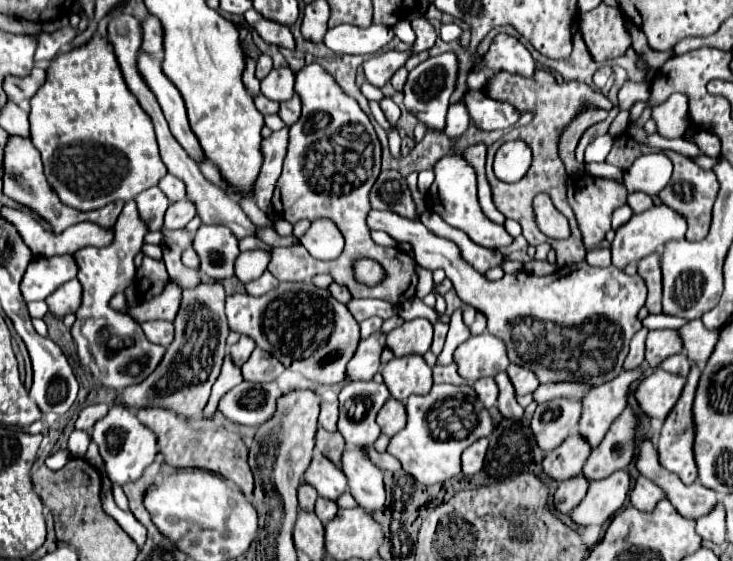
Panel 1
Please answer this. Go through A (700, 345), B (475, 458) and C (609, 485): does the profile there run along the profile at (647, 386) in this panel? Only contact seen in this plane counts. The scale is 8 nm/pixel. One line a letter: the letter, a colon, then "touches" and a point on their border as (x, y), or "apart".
A: apart
B: apart
C: apart

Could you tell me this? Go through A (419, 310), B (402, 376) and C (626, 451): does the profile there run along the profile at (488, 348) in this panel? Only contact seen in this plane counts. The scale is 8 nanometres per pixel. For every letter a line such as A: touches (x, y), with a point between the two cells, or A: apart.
A: apart
B: apart
C: apart

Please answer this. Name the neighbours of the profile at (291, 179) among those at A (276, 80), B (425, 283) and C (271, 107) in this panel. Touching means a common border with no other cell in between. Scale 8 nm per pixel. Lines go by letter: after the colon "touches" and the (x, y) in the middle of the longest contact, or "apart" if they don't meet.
A: touches (294, 82)
B: touches (417, 275)
C: apart

